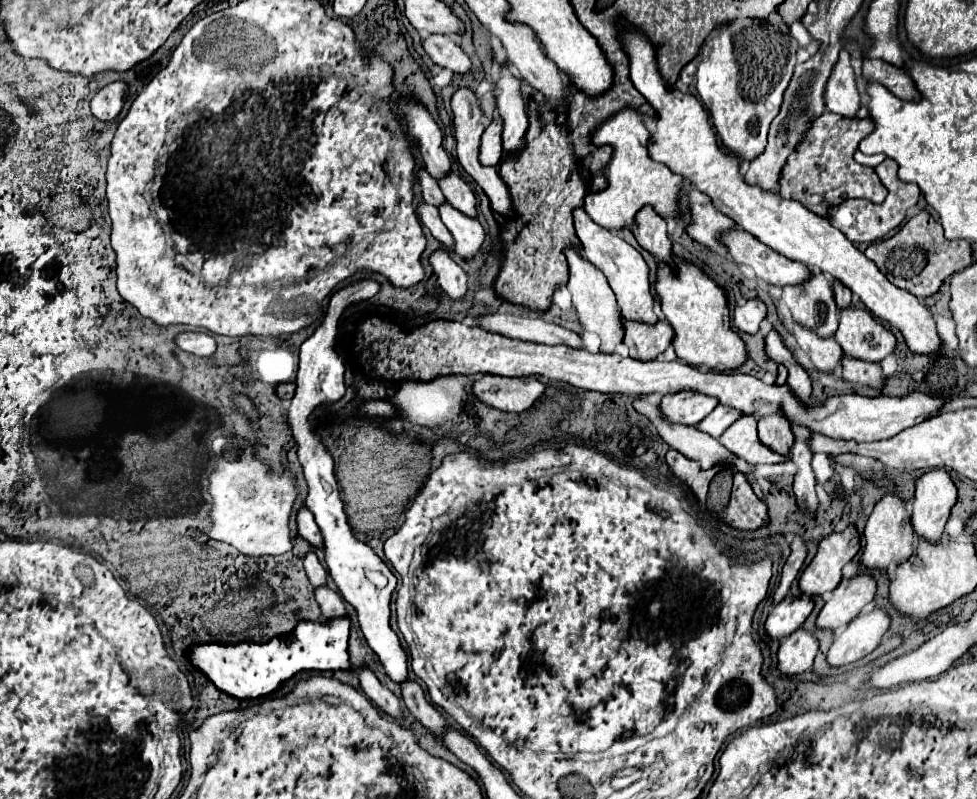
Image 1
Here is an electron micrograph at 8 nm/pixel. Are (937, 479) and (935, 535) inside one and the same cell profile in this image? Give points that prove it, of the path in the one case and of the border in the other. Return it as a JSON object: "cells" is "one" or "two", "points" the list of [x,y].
{"cells":"one","points":[[923,523]]}

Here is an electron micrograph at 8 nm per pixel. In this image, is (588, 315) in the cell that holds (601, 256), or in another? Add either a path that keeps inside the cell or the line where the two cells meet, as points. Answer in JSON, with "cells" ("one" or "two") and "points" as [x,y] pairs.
{"cells":"two","points":[[579,246],[581,247],[582,254],[593,265],[596,265],[607,278],[609,287],[611,287],[615,294],[622,318]]}

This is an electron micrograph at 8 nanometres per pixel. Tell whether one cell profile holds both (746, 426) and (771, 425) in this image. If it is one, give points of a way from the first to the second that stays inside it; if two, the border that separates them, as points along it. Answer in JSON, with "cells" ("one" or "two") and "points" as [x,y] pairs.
{"cells":"two","points":[[758,418],[758,436],[761,440],[761,443],[763,443],[763,445],[766,445],[769,449],[775,450],[777,453],[788,455]]}

